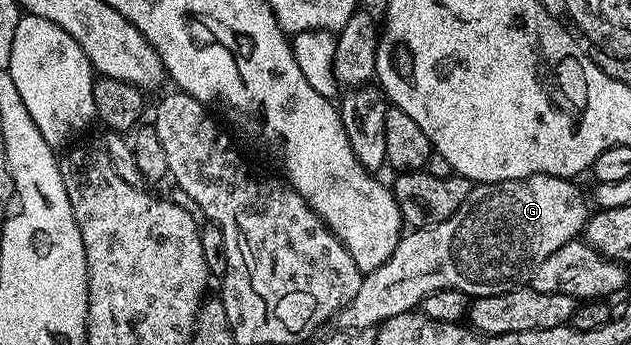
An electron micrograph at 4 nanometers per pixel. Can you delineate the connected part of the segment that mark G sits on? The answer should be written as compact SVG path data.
M532 174L519 180L474 185L467 200L463 200L457 211L447 216L447 220L434 226L410 229L398 242L395 252L391 252L388 260L362 277L359 292L355 292L351 304L347 304L336 314L336 329L378 327L391 316L417 310L421 299L440 290L462 290L470 299L474 299L518 289L524 283L521 281L524 278L526 281L533 269L543 264L543 260L547 260L547 256L551 256L555 248L563 248L563 244L574 241L584 231L591 210L587 205L586 195L585 198L581 195L577 184L576 181L559 176Z

